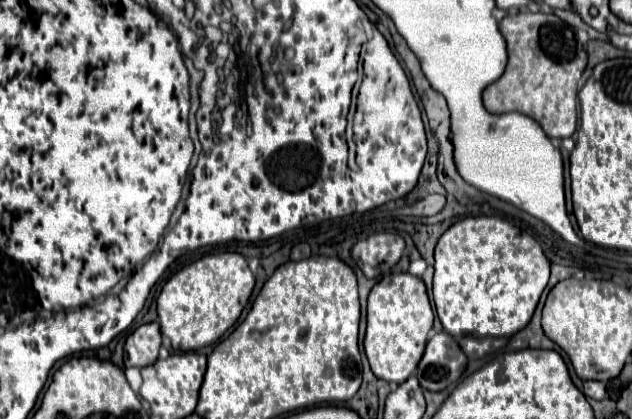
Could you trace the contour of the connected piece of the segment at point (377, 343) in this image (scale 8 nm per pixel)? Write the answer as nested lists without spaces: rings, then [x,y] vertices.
[[[388,273],[382,277],[368,297],[368,327],[364,337],[364,351],[374,375],[390,383],[404,383],[422,359],[432,323],[434,313],[420,277],[410,273]]]

